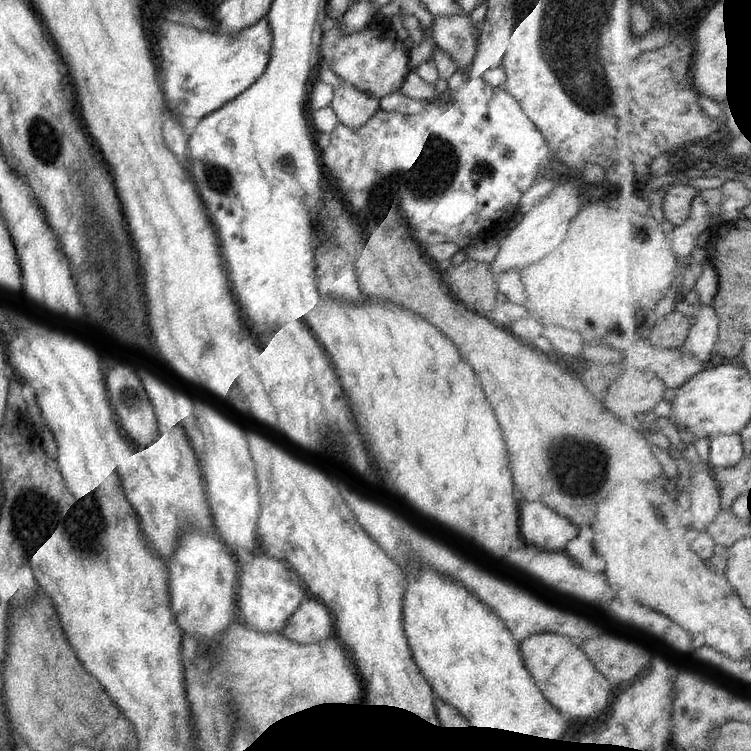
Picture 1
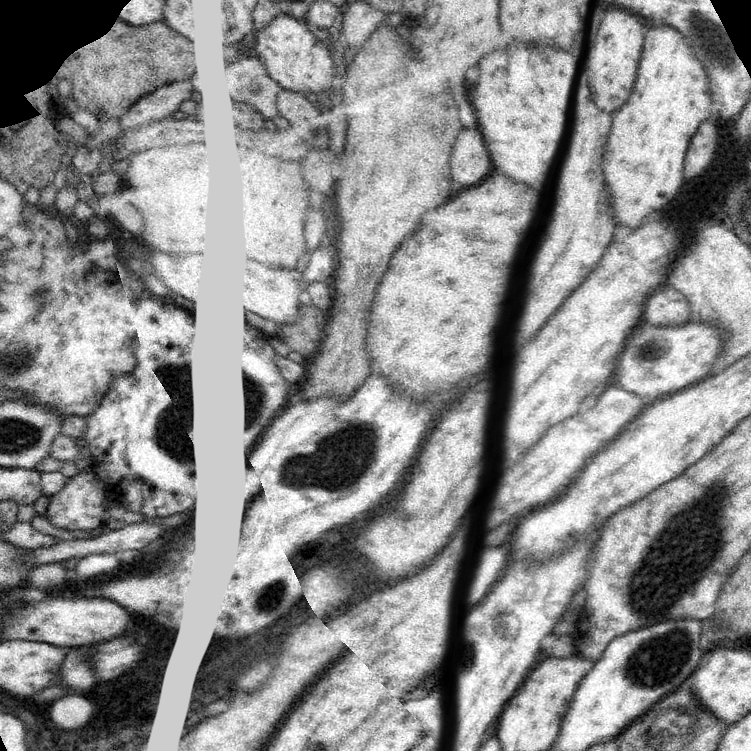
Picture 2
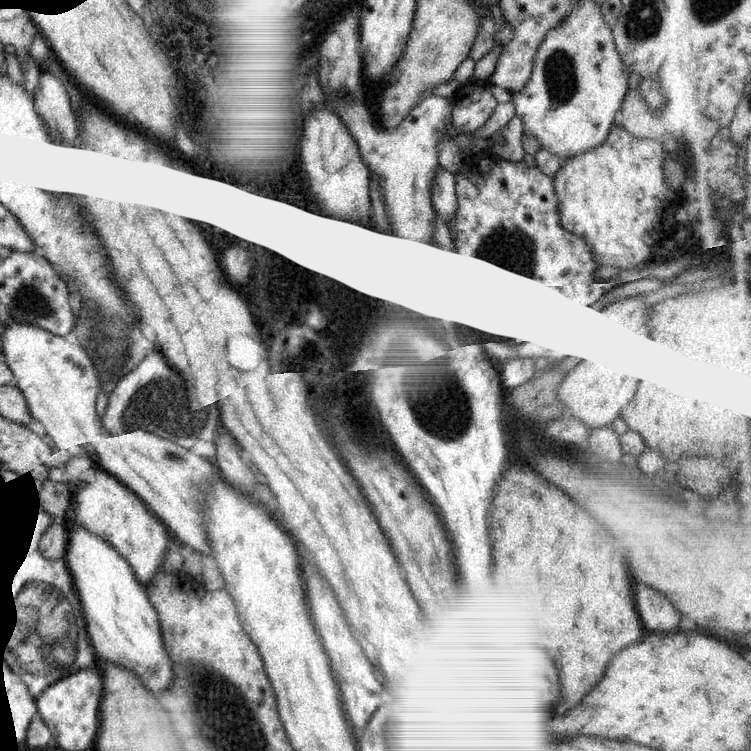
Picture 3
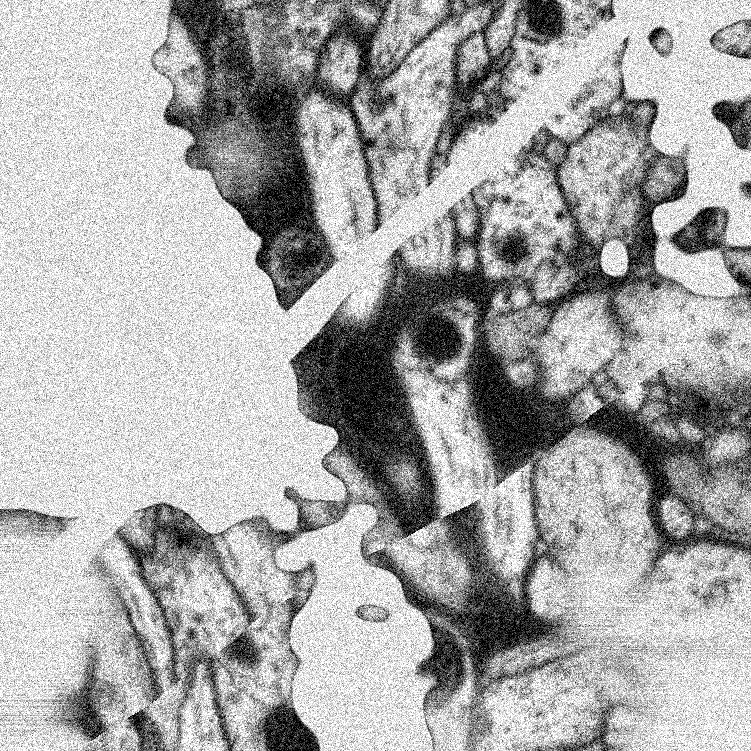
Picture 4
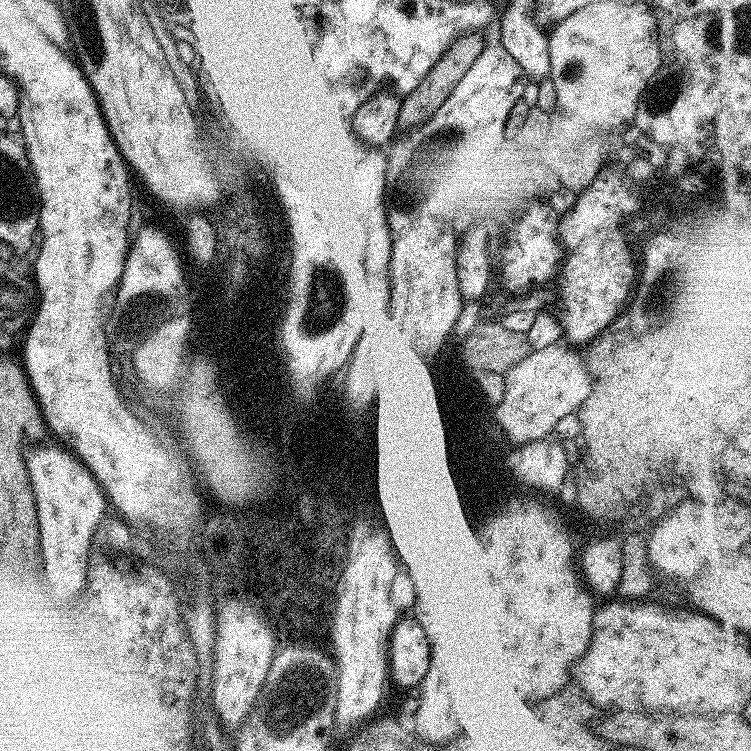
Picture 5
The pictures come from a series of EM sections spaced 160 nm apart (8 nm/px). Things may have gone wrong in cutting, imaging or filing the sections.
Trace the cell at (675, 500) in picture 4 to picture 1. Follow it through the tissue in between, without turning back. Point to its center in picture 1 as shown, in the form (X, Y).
(542, 528)

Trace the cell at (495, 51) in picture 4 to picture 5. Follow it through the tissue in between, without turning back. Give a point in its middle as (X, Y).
(538, 123)

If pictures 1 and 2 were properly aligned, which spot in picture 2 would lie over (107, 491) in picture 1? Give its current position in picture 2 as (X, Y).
(624, 555)

